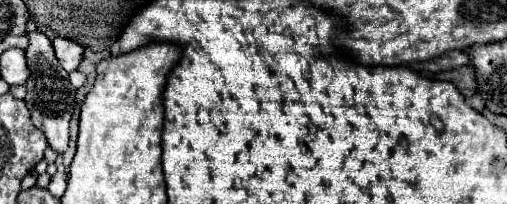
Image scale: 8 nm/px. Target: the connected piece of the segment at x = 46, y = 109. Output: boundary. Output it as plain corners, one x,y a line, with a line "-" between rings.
35,30
29,34
29,48
25,52
27,52
29,70
31,70
31,76
27,82
27,96
25,96
25,102
31,112
31,122
47,136
49,146
57,154
65,154
69,146
69,120
71,120
73,104
75,104
75,88
71,86
67,72
61,70
53,54
51,40
43,32

